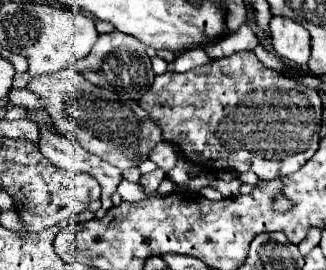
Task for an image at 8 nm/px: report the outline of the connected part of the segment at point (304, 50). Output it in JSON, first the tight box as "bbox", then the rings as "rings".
{"bbox":[270,16,310,68],"rings":[[[274,16],[270,22],[272,46],[280,58],[302,68],[310,58],[310,34],[288,16]]]}

